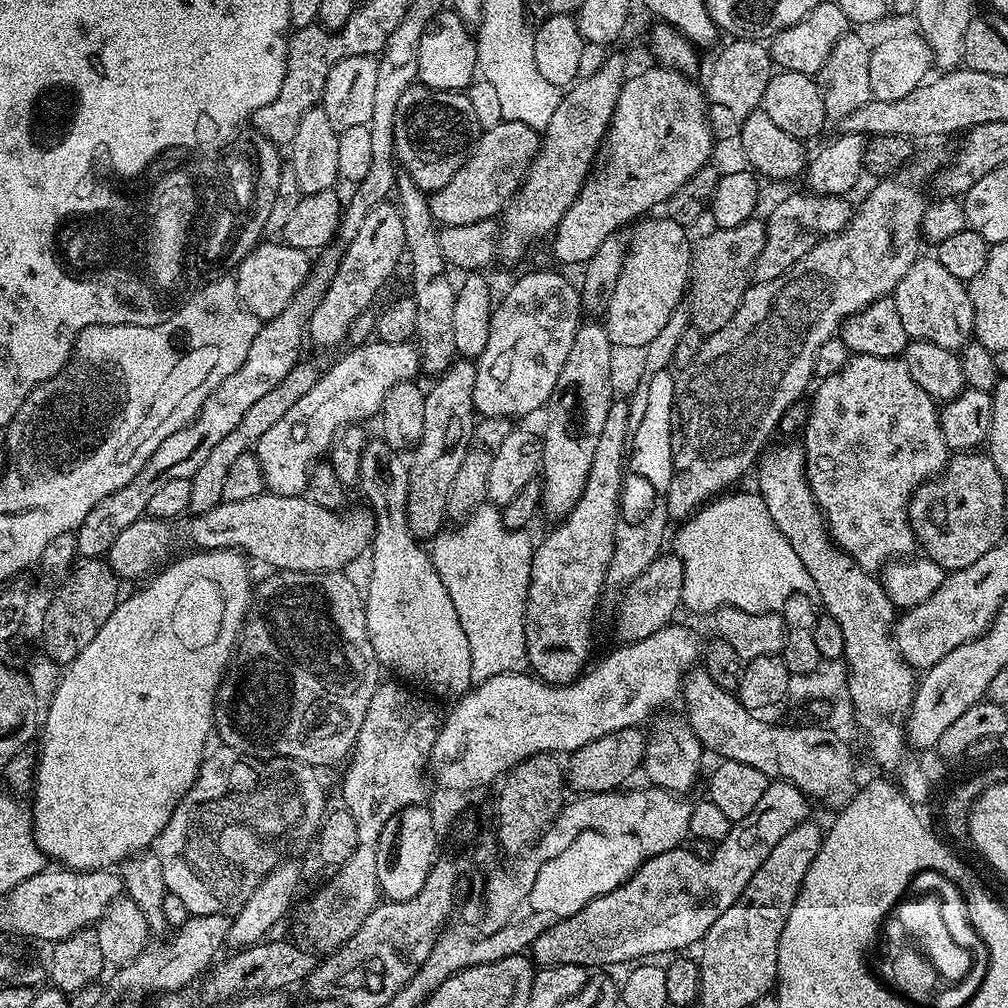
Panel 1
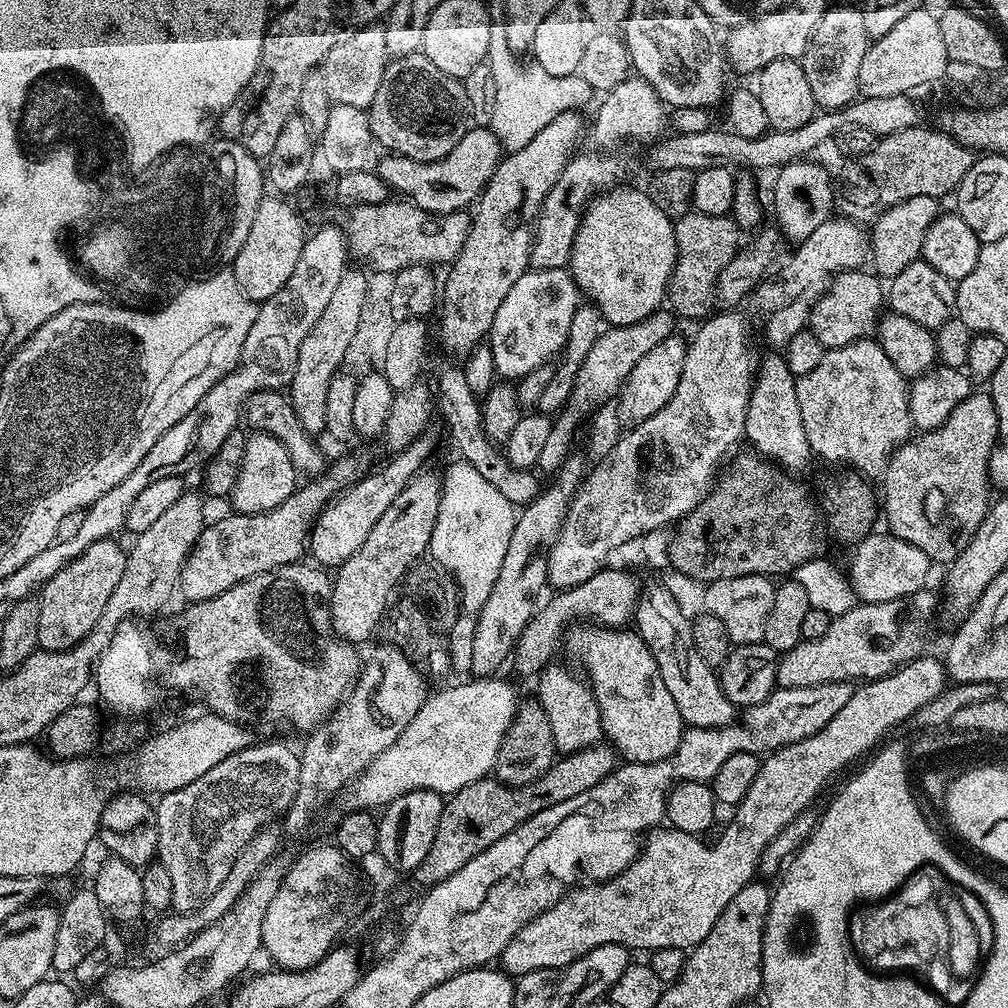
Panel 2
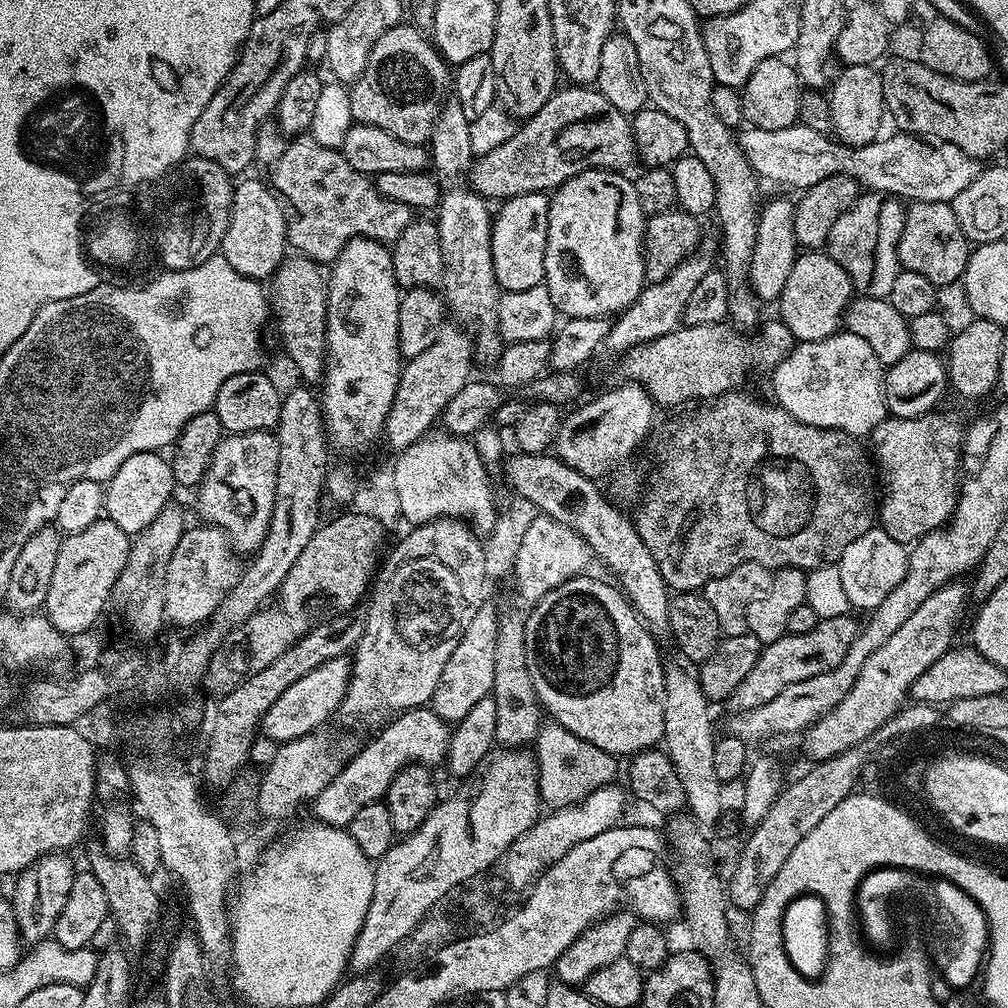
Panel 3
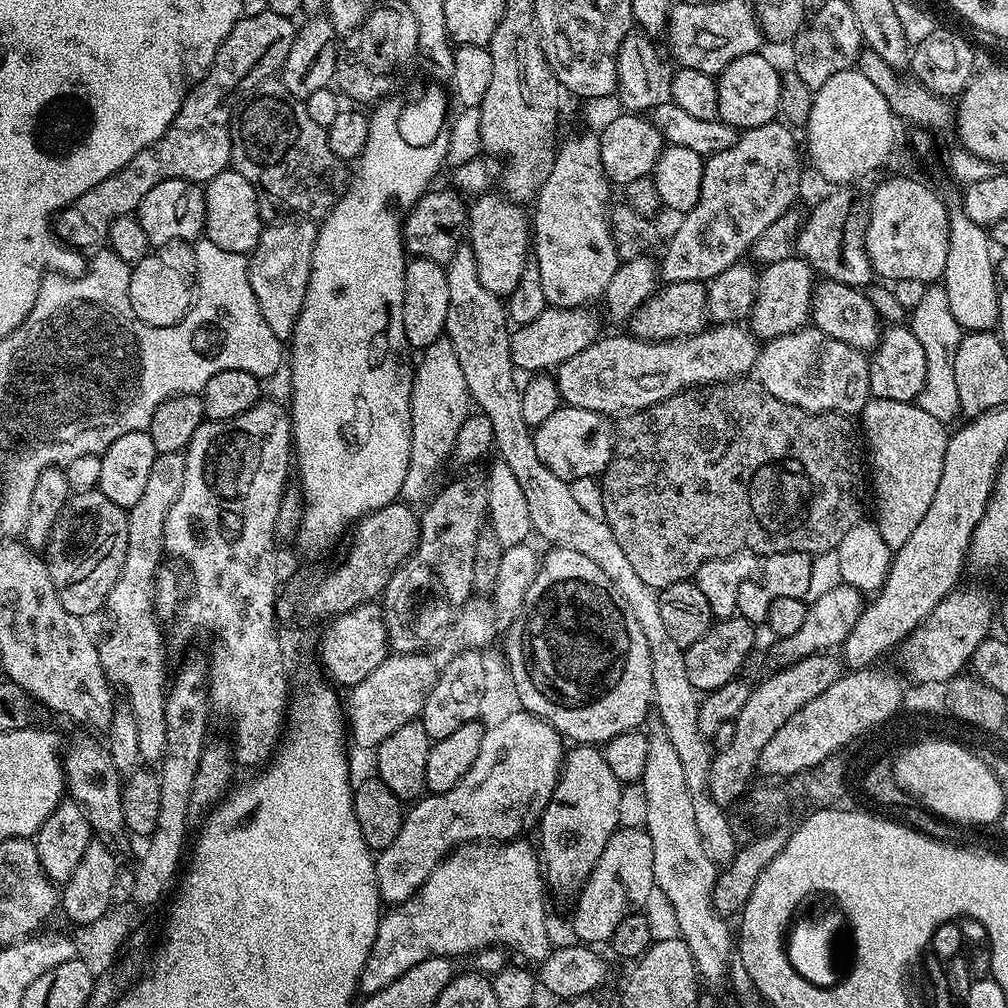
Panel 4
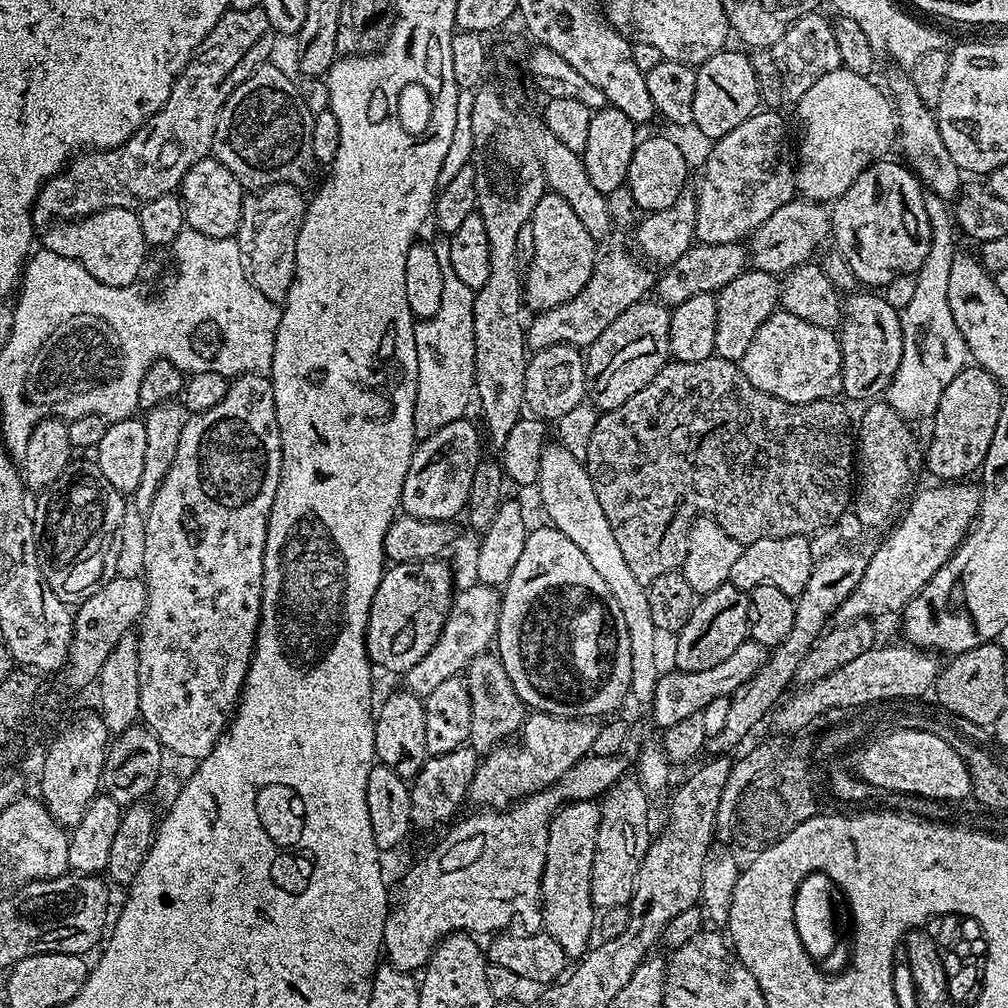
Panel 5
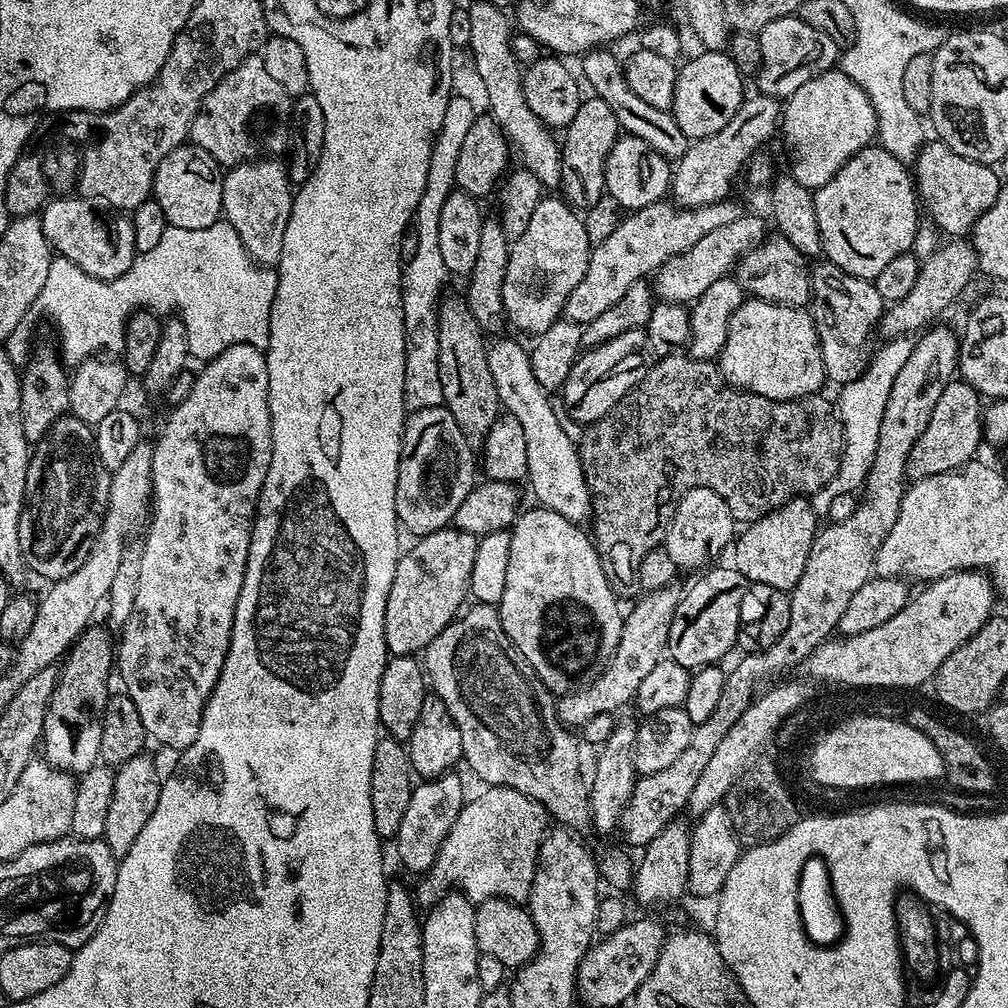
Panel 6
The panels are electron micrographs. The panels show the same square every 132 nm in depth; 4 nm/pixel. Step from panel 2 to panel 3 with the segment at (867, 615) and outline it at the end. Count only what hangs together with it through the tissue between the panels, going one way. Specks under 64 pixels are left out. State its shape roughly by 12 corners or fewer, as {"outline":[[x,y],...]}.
{"outline":[[819,620],[760,649],[726,701],[729,713],[766,706],[786,686],[846,658],[858,620]]}

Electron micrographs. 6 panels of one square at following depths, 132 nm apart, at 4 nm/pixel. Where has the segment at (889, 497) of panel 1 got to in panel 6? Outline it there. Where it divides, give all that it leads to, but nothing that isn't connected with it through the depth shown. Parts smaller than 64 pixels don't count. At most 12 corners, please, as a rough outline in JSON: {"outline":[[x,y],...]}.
{"outline":[[748,298],[718,367],[733,388],[797,400],[826,384],[804,308]]}

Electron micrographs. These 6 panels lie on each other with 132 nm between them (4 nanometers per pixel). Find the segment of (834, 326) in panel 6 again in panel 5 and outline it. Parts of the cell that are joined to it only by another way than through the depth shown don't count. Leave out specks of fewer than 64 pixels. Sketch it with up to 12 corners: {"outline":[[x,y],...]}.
{"outline":[[875,291],[843,301],[843,395],[883,397],[902,362],[899,311]]}

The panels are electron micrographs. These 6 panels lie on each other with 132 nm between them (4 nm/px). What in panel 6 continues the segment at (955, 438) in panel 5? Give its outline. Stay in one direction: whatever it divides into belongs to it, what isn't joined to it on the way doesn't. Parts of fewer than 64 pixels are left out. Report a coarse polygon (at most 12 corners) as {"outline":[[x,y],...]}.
{"outline":[[954,378],[906,458],[907,479],[960,468],[982,445],[982,397]]}

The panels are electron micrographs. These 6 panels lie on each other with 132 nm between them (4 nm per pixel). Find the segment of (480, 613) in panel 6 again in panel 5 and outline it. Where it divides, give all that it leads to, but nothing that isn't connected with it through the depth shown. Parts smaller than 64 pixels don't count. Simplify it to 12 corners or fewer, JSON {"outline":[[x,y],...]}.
{"outline":[[491,651],[462,676],[470,734],[487,754],[524,727],[526,706]]}

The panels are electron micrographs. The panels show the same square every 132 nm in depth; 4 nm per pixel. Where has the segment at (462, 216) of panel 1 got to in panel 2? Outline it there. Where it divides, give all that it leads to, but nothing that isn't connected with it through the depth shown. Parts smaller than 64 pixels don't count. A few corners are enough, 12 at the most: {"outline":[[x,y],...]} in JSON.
{"outline":[[472,126],[441,160],[391,154],[374,171],[439,218],[475,205],[502,159]]}

